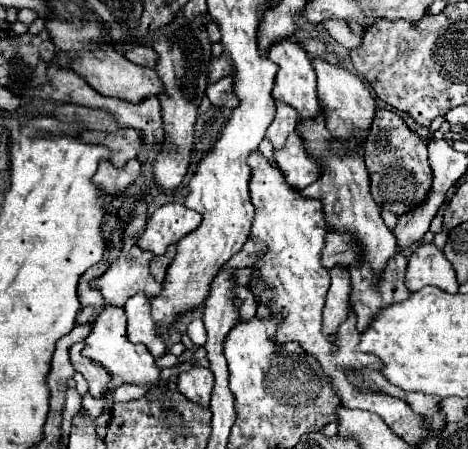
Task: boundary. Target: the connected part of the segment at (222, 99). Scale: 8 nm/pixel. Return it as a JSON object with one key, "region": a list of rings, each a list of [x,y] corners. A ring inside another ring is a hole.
{"region":[[[222,77],[218,83],[208,85],[206,89],[208,99],[218,109],[232,109],[238,107],[238,97],[234,95],[234,77]]]}

